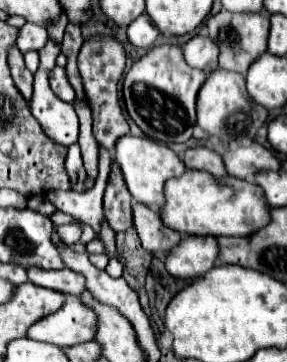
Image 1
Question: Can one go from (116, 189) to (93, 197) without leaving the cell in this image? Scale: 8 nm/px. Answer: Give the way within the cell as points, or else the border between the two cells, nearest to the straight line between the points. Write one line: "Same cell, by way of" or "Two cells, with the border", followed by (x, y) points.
Two cells, with the border (105, 220), (103, 214), (103, 196), (105, 193), (105, 188), (109, 179), (109, 174), (113, 162)

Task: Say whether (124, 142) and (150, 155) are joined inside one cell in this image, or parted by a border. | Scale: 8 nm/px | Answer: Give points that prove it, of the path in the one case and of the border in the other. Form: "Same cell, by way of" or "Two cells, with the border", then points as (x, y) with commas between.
Same cell, by way of (136, 157)

